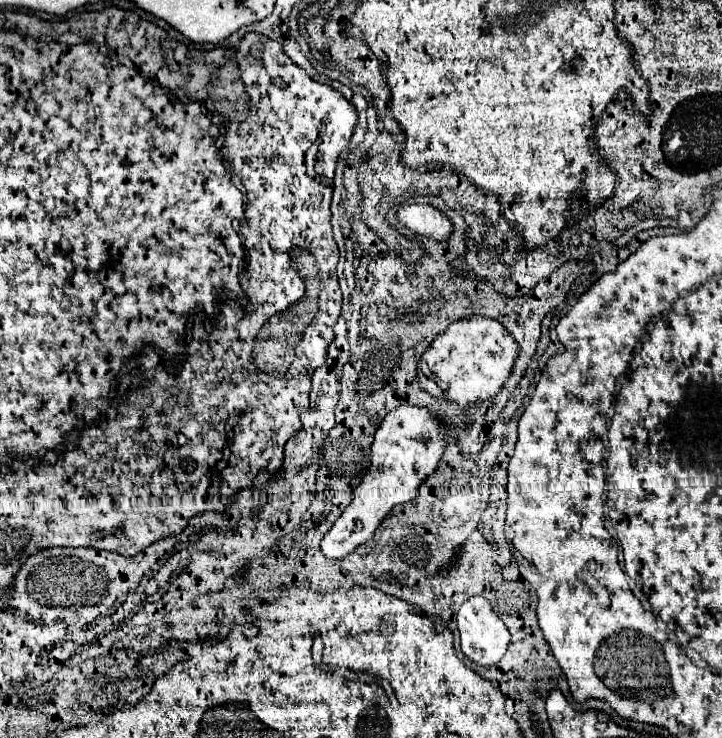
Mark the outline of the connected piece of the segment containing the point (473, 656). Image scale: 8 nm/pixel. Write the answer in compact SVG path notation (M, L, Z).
M473 596L467 602L463 602L463 606L455 614L455 620L461 632L461 650L469 660L473 660L479 666L493 666L503 658L509 646L509 630L505 628L503 620L495 614L487 598Z

